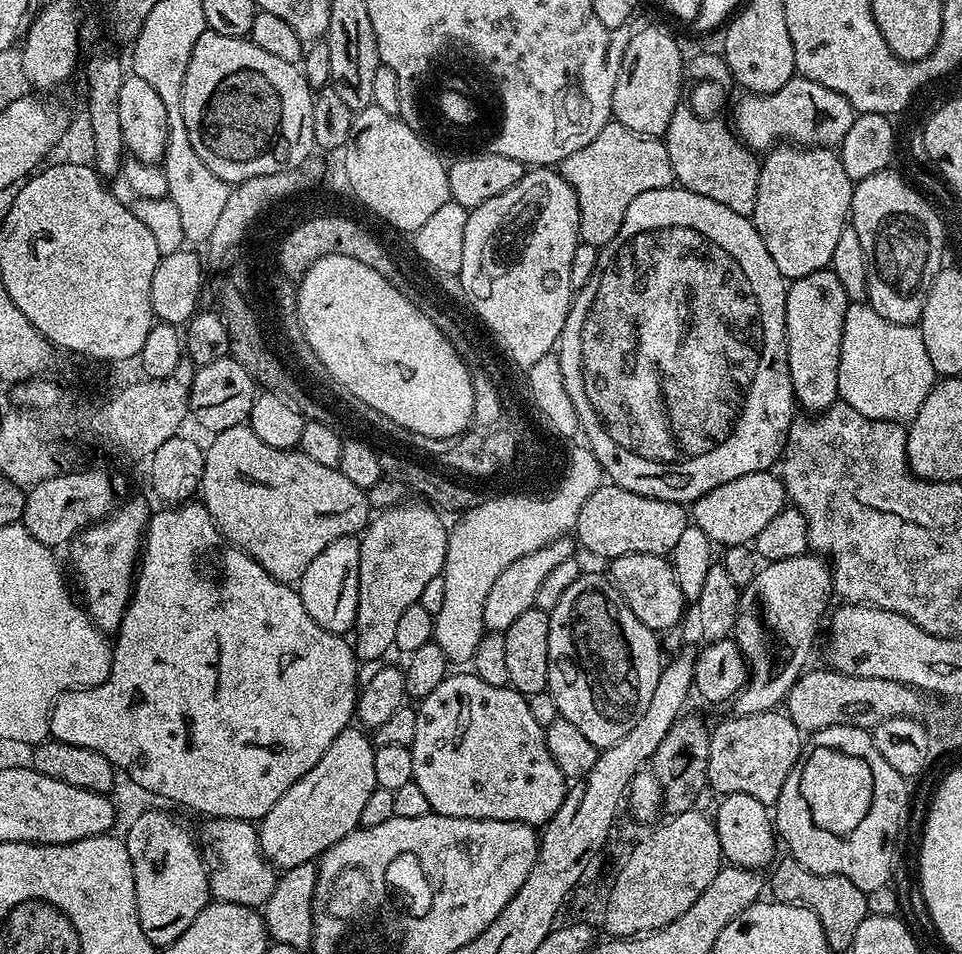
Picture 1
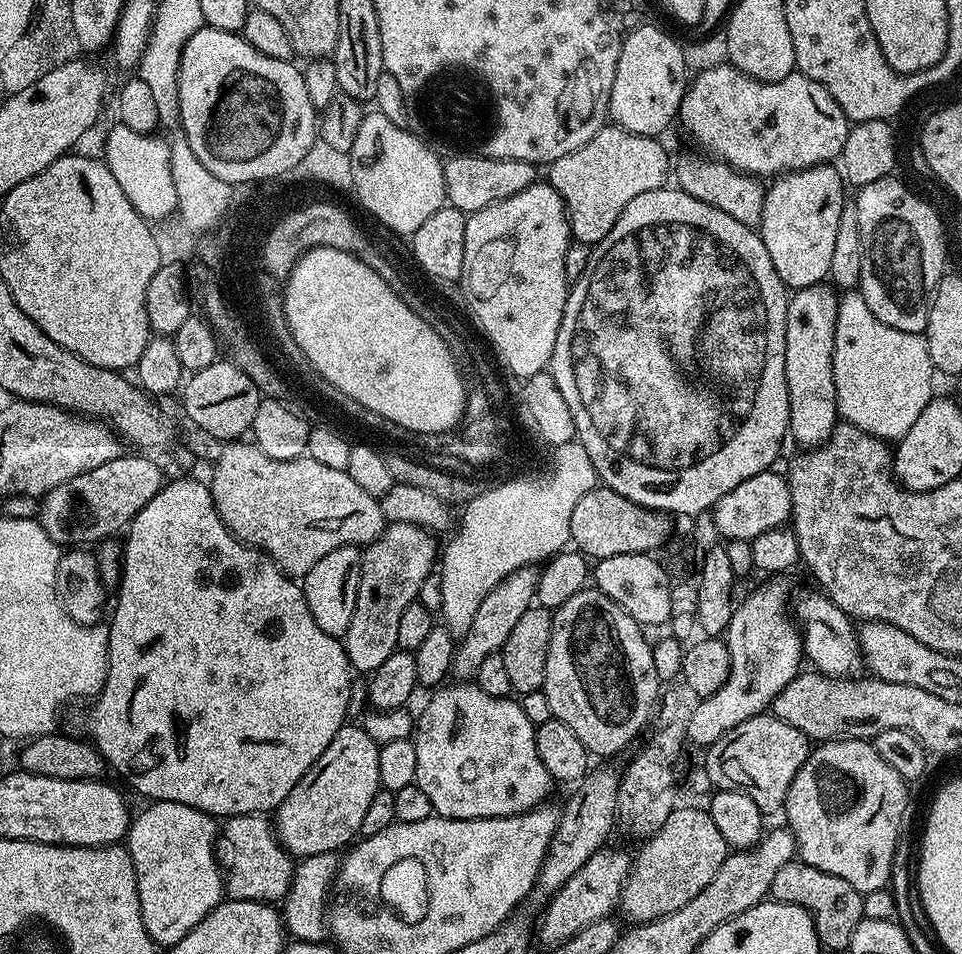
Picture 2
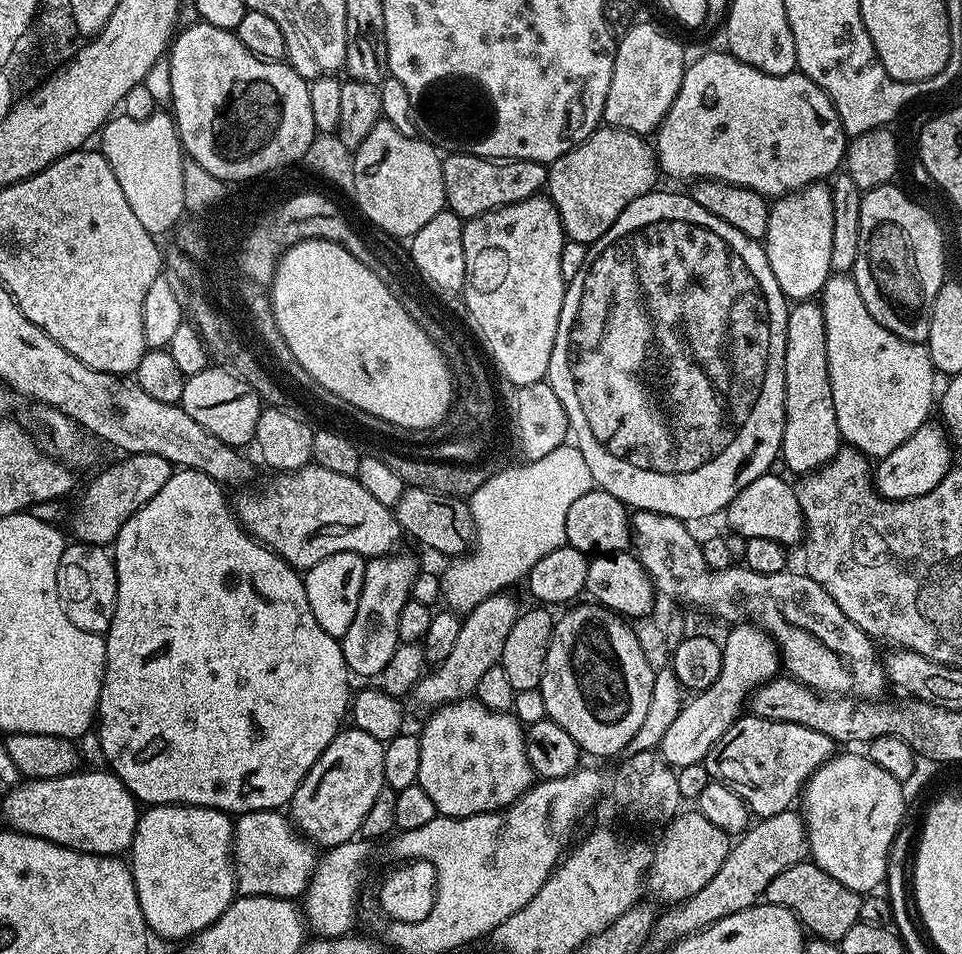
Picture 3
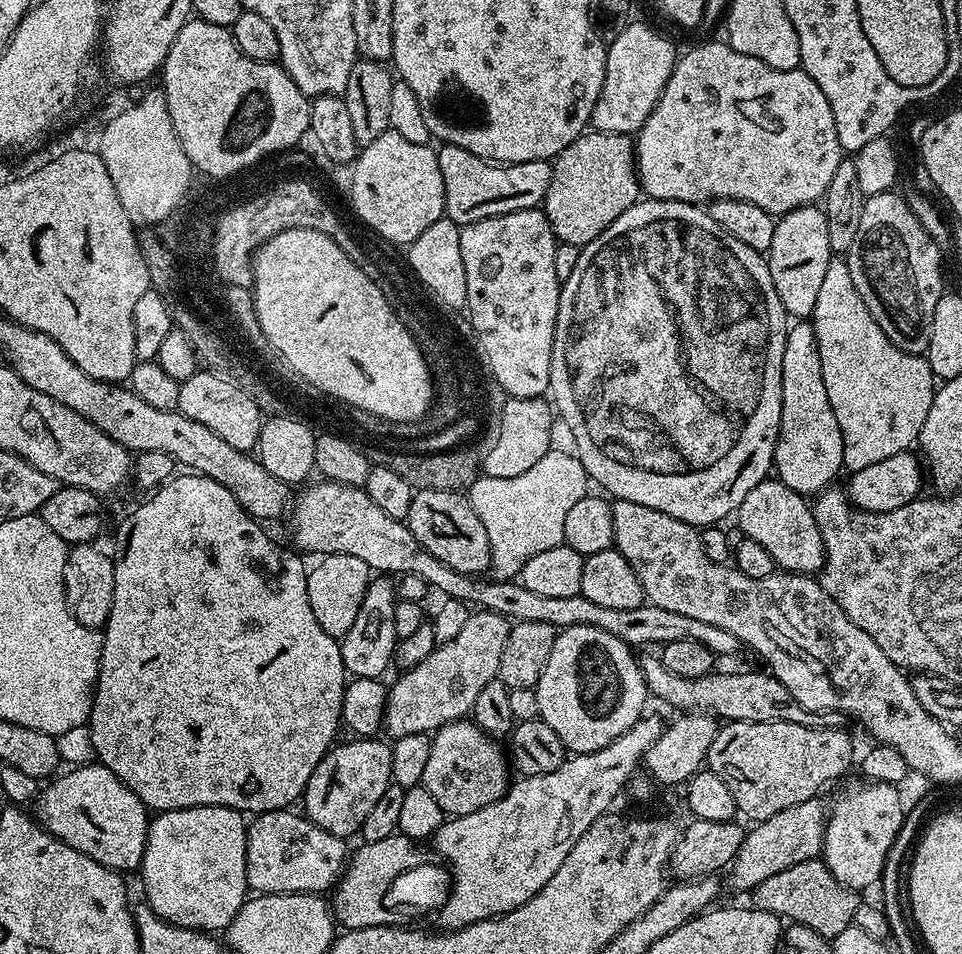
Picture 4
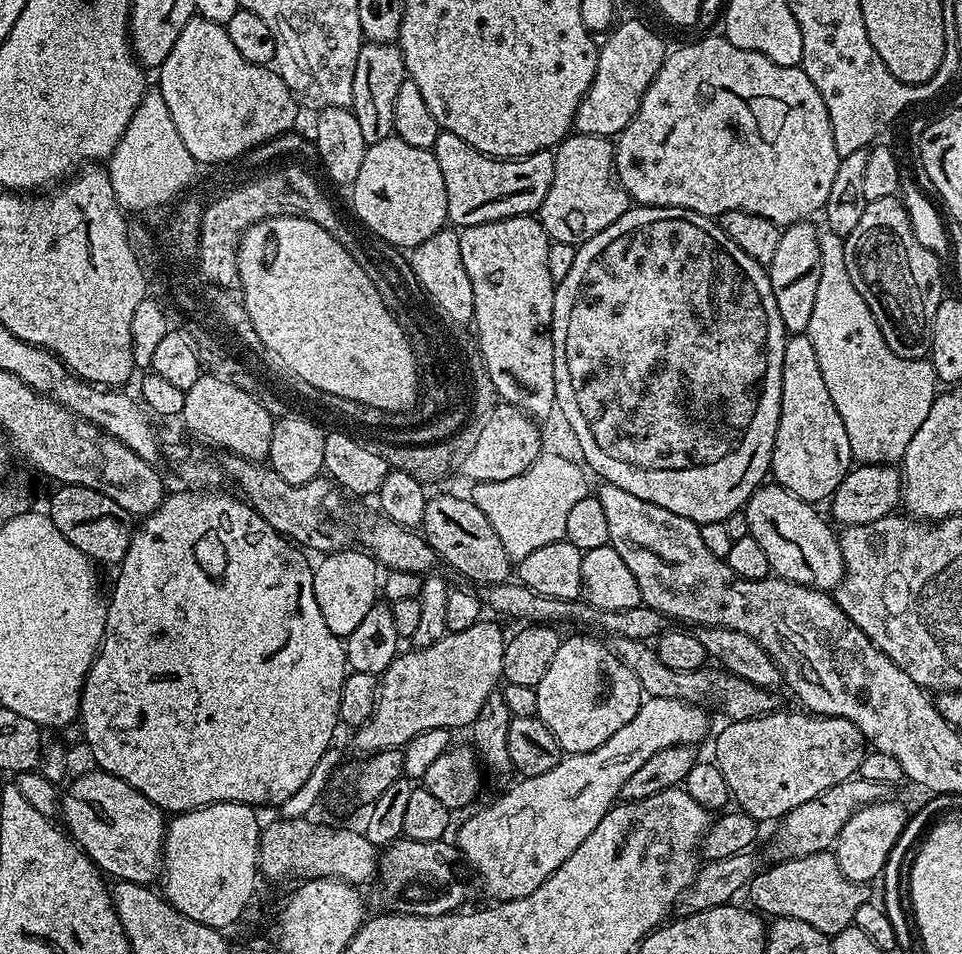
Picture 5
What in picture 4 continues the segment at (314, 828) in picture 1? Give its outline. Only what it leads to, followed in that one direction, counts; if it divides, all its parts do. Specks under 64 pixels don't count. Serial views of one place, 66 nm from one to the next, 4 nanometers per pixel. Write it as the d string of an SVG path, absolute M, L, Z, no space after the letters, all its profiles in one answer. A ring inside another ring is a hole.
M348 738L345 744L337 743L335 746L328 749L328 753L322 758L322 762L318 762L318 766L314 766L314 774L310 774L310 782L306 782L304 787L304 795L302 797L303 815L308 817L317 824L322 830L329 831L330 834L340 836L343 838L350 838L350 836L356 836L360 831L362 822L366 822L366 814L370 814L370 810L378 803L378 798L382 798L382 793L393 784L392 783L392 771L390 770L390 758L392 757L392 744L386 742L383 744L383 739L380 738Z

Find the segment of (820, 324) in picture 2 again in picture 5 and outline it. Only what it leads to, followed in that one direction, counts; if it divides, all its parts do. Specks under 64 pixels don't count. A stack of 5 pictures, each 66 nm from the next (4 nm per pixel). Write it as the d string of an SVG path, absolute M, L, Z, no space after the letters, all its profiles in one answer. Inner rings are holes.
M807 334L789 335L784 341L782 398L776 441L772 451L771 475L775 483L790 490L790 494L798 498L809 502L827 501L836 493L842 478L850 471L853 464L850 438L846 438L846 426L842 426L842 418L838 418L838 410L834 410L830 390L826 390L826 381L822 379L822 370L818 366L818 354L814 354L814 342L810 342Z

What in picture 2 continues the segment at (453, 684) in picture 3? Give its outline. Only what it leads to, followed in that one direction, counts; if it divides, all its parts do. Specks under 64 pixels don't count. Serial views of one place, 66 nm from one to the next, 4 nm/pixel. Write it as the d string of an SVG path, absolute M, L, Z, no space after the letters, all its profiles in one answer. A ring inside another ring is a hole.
M535 567L519 568L514 570L514 574L502 578L502 582L498 582L498 586L494 586L494 590L486 594L482 606L478 606L478 614L474 614L474 622L470 624L467 636L459 641L456 657L452 659L451 675L457 681L464 682L475 677L478 666L482 666L486 658L497 655L503 649L518 618L522 618L522 614L533 607L539 577L540 573Z

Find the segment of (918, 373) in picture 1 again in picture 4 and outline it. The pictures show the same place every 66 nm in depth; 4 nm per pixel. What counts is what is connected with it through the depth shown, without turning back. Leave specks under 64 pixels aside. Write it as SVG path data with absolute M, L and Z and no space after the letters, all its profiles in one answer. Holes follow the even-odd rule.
M833 258L828 263L810 323L818 338L822 382L826 382L830 410L834 410L834 418L838 418L838 426L842 430L844 468L854 473L866 466L883 462L886 458L894 458L894 454L909 451L919 441L922 422L926 422L926 414L930 414L930 402L938 387L938 377L933 374L932 367L923 355L904 352L894 346L890 338L886 338L882 326L874 322L874 314L870 314L866 302L862 302L862 294L858 294L850 278L847 259Z

